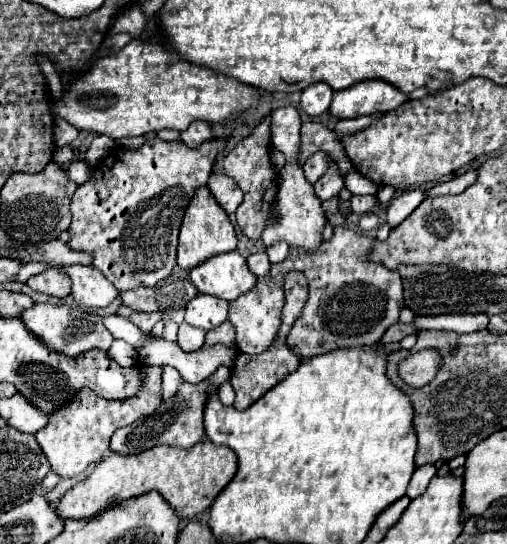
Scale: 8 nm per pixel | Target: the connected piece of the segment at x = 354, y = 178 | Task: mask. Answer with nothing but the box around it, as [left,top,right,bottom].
[344,169,378,195]

